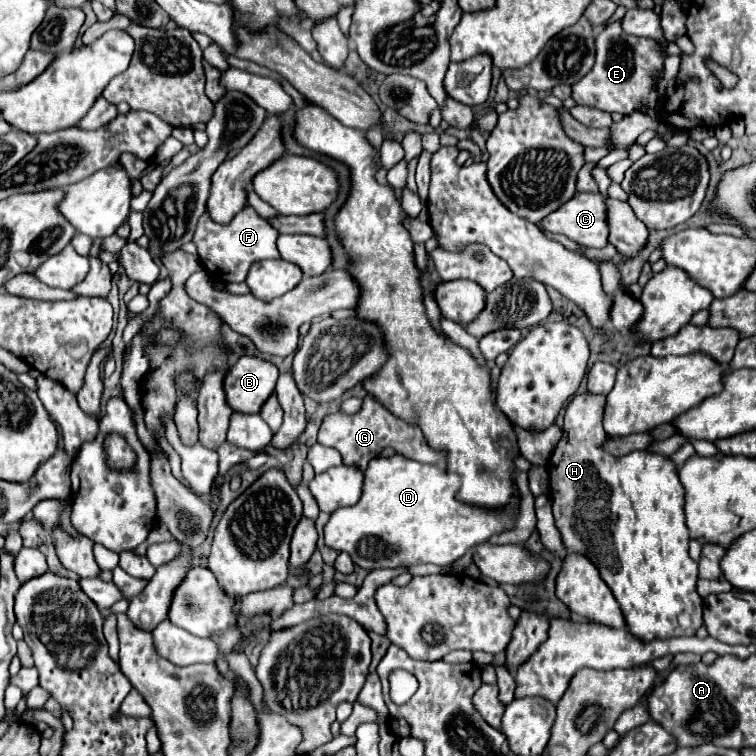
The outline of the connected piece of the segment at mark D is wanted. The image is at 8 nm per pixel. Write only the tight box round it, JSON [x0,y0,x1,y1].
[324,456,518,570]

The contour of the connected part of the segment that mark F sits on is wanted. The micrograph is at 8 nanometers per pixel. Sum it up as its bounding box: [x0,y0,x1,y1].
[194,206,280,284]

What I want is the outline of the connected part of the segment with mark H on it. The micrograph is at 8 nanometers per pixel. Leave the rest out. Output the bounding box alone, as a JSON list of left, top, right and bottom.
[550,394,704,642]

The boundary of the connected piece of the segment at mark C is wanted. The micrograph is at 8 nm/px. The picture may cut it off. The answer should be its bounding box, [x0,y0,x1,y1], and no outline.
[542,192,606,248]

